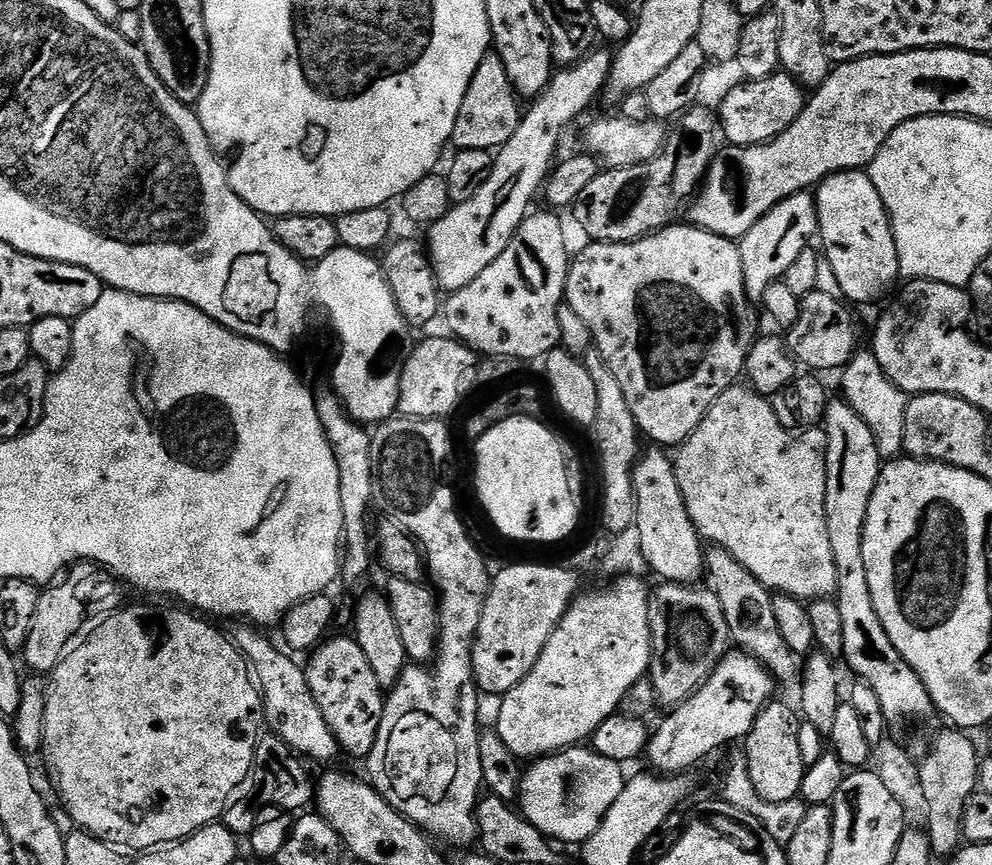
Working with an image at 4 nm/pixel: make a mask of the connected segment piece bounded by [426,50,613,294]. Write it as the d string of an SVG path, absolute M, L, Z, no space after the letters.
M593 50L577 64L561 67L544 93L531 101L532 109L523 113L518 130L514 130L514 138L495 153L492 173L482 182L482 190L478 190L470 202L453 204L445 216L427 229L428 257L436 281L445 293L470 286L470 282L506 250L520 223L529 215L532 199L538 196L554 167L556 147L564 136L564 127L574 123L595 102L596 95L605 91L608 75L612 72L612 57L611 51Z

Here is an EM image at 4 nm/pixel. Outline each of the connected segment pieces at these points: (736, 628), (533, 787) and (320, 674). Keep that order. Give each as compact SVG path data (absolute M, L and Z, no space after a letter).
M709 547L704 553L704 576L706 586L718 598L722 614L726 614L726 626L731 643L741 652L753 656L759 664L781 685L788 684L802 672L801 657L795 656L786 646L774 619L773 593L742 562L738 562L724 548Z
M577 746L565 748L562 752L554 752L551 756L539 757L527 765L520 781L518 808L525 820L538 829L542 835L553 841L561 840L564 844L583 845L598 830L604 815L618 802L618 794L622 794L626 783L626 775L619 763L610 758L602 758L602 754L593 752L591 747Z
M351 635L334 636L325 639L307 657L310 694L314 694L314 702L318 702L322 718L326 718L326 726L330 726L334 738L340 743L341 753L366 758L370 750L374 750L378 738L386 692L378 686L378 678L374 678L374 670L370 662L366 662L366 654L362 654L362 646L358 646L356 639Z

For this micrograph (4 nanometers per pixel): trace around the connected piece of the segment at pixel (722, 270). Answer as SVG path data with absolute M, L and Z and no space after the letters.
M676 222L667 228L661 228L659 232L651 232L640 240L617 244L585 243L585 248L577 256L575 253L571 257L564 287L565 301L582 318L582 321L586 322L595 351L599 352L602 362L606 362L610 374L614 374L614 378L618 378L618 383L622 385L622 394L626 394L626 403L630 405L630 414L634 414L636 427L647 439L649 436L652 439L651 443L656 446L668 446L664 444L679 446L690 438L690 434L694 434L694 430L700 425L713 402L741 379L748 352L752 349L753 340L758 336L756 312L752 309L755 307L746 294L742 278L742 258L737 241L708 232L705 228L697 228L688 222L680 223Z

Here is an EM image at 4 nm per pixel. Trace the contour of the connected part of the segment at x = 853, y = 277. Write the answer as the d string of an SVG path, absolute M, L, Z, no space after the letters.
M865 171L836 172L828 176L823 183L817 185L816 217L819 220L817 228L819 239L826 249L824 255L830 260L830 265L842 287L845 299L852 304L866 304L882 297L900 278L898 266L897 243L894 242L892 223L888 211L882 202L881 195L875 189L872 180Z

